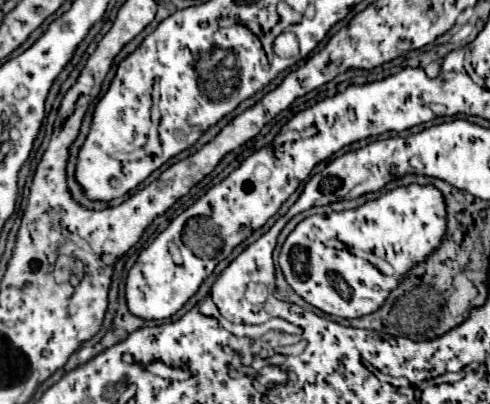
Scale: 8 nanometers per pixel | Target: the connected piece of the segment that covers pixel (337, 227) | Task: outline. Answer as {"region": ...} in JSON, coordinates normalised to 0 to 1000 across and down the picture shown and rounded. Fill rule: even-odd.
{"region":[[[824,460],[788,475],[784,485],[747,500],[743,510],[727,520],[698,520],[678,525],[673,535],[629,535],[620,540],[580,594],[576,619],[567,629],[567,658],[584,688],[584,698],[596,708],[596,718],[616,733],[629,752],[645,757],[649,767],[694,782],[694,787],[735,787],[763,767],[771,767],[788,733],[812,708],[820,683],[849,658],[849,649],[865,649],[890,609],[898,609],[902,589],[910,579],[910,510],[898,470],[886,460]],[[759,629],[780,644],[788,644],[800,663],[800,683],[784,683],[767,658],[759,658],[743,634]]]}

